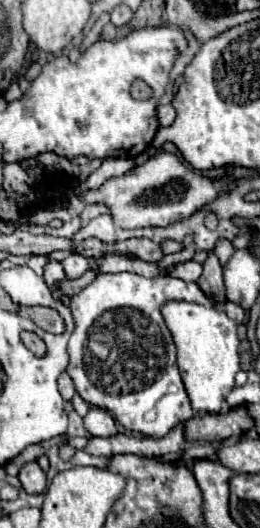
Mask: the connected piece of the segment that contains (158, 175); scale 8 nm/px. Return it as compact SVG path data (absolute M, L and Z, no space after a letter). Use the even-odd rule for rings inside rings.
M156 152L146 162L130 168L126 174L106 180L96 190L88 190L82 200L86 204L106 204L114 224L128 230L144 226L168 226L210 204L222 190L228 188L230 182L234 182L232 176L212 180L204 174L198 174L198 170L192 170L172 152Z

